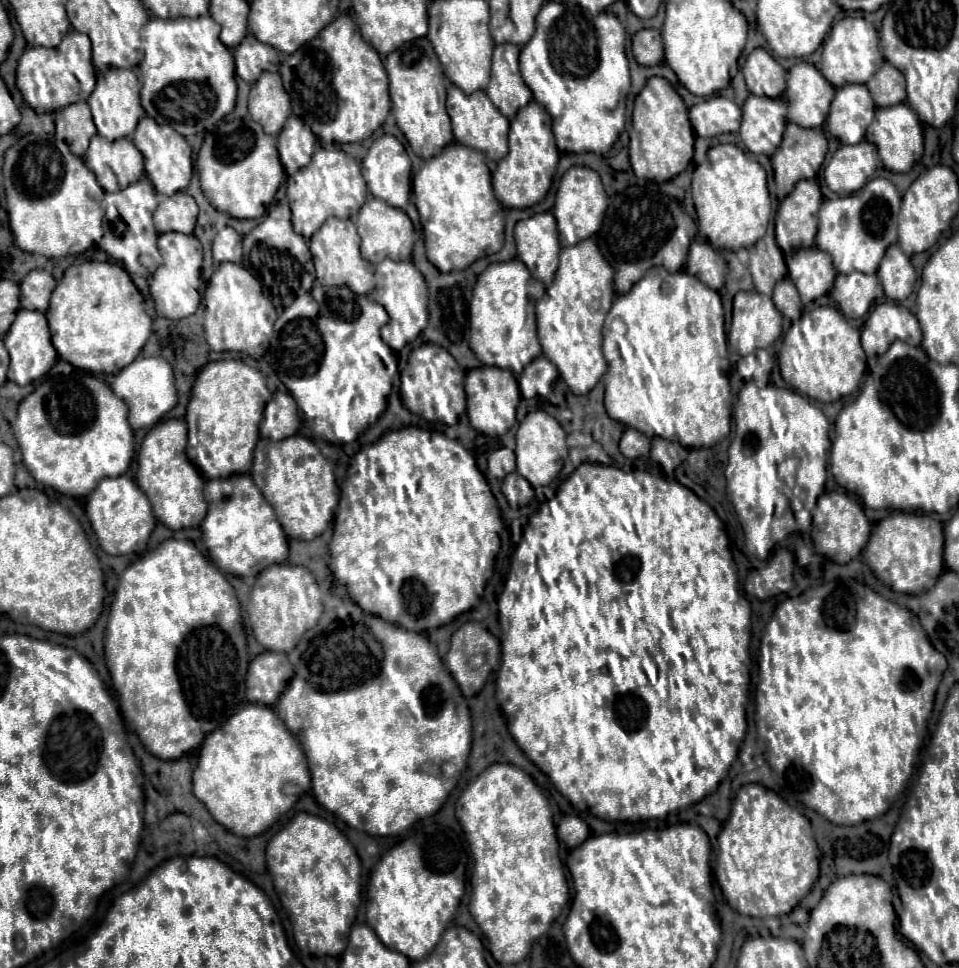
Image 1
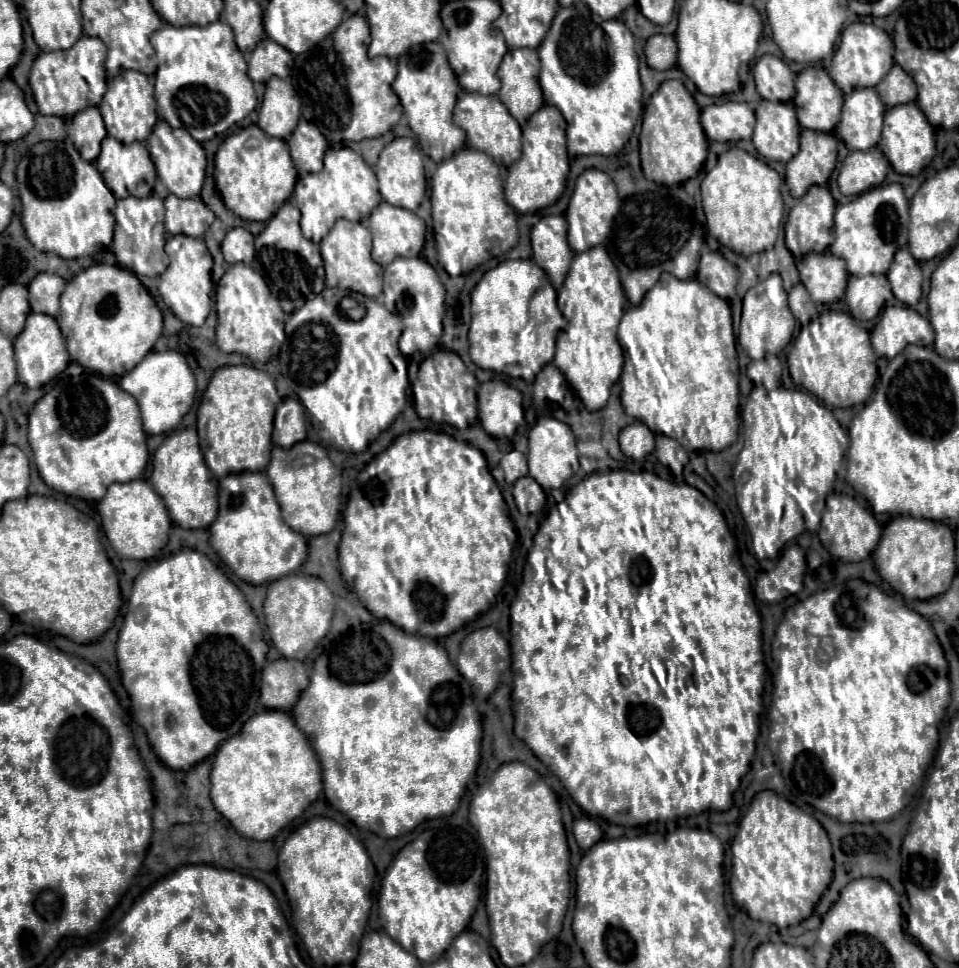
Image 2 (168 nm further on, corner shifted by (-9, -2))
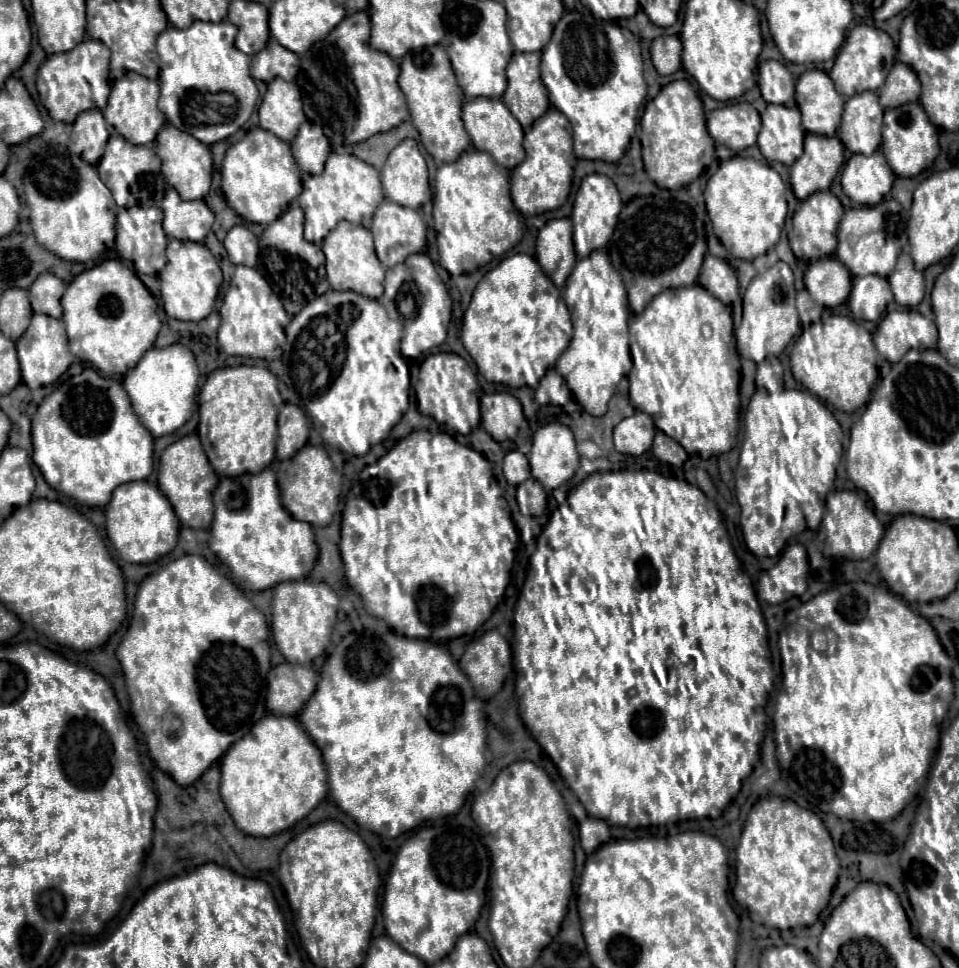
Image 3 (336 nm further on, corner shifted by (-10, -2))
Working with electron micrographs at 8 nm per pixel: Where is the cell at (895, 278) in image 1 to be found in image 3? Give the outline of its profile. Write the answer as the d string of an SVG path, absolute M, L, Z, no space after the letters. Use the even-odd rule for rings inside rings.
M909 253L899 255L895 273L891 273L887 279L889 279L894 300L899 305L915 307L921 303L925 295L925 281L923 281L923 273L915 269Z

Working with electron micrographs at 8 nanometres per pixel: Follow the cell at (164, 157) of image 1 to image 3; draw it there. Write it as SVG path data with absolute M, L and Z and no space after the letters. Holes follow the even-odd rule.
M165 125L159 131L159 137L155 139L155 153L161 157L165 179L169 181L171 187L179 191L183 199L203 199L209 193L213 161L211 161L211 151L207 145L203 145L189 133L175 129L173 125Z

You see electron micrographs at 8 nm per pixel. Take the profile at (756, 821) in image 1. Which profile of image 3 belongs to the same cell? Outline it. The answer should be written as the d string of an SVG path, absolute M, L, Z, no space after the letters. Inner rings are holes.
M765 797L757 801L745 821L735 853L736 881L733 897L741 907L749 911L749 917L755 923L775 927L781 931L795 927L809 927L827 907L839 875L839 857L835 855L829 831L813 811L803 809L795 801L783 797Z

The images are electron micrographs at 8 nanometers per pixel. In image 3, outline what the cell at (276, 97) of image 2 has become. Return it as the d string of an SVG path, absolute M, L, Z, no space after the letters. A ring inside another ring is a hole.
M283 79L271 81L259 105L259 125L289 143L303 121L305 113L297 85Z

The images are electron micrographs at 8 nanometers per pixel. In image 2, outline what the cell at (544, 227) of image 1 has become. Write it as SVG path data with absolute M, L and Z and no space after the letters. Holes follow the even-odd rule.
M562 215L542 217L532 227L530 241L532 259L546 271L552 285L560 289L574 255L566 241L566 219Z

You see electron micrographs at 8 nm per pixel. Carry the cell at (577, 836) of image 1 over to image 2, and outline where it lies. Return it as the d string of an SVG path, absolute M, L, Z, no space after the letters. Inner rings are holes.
M582 817L582 819L576 819L574 821L574 827L572 827L572 833L578 841L578 847L580 849L590 849L594 843L598 843L602 839L602 829L596 821L588 819L588 817Z

